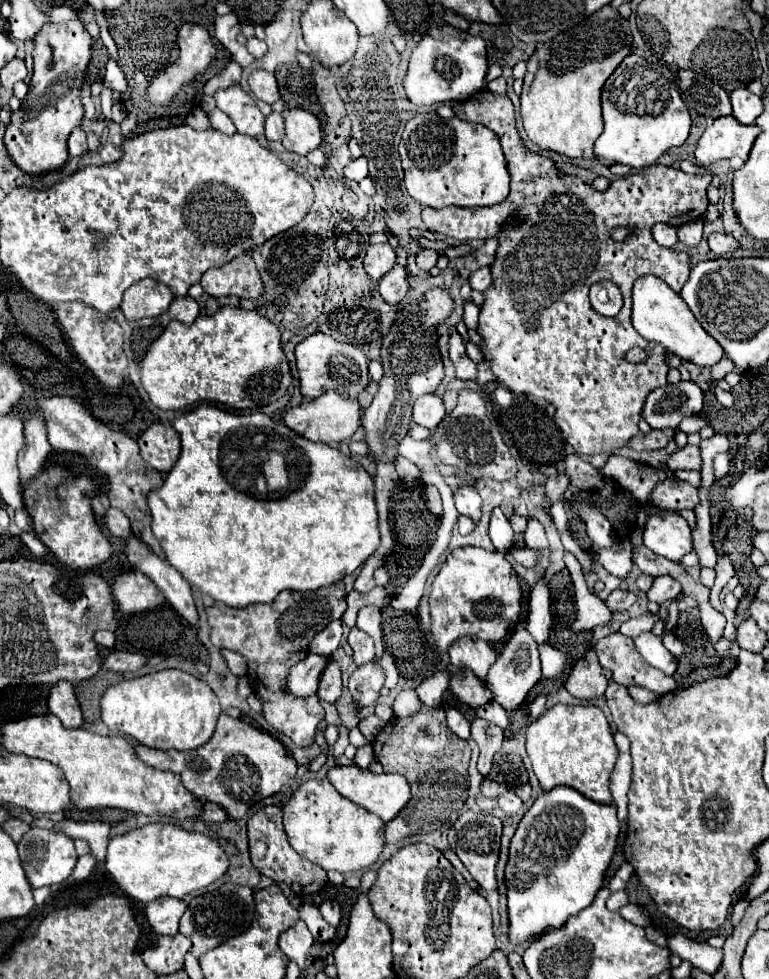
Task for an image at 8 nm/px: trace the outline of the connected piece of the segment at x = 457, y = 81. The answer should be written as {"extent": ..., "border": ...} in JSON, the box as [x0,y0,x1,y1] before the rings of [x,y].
{"extent":[403,24,487,106],"border":[[[451,24],[433,26],[421,38],[409,60],[409,72],[403,82],[407,98],[417,106],[435,106],[451,100],[467,100],[485,86],[487,50],[481,36],[471,36]]]}

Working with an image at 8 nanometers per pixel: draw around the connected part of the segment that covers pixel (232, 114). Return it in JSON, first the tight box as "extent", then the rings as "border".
{"extent":[215,84,265,136],"border":[[[233,84],[231,88],[225,88],[225,90],[217,90],[215,102],[217,102],[217,108],[233,120],[239,134],[245,134],[245,136],[263,134],[265,118],[259,112],[255,100],[239,84]]]}

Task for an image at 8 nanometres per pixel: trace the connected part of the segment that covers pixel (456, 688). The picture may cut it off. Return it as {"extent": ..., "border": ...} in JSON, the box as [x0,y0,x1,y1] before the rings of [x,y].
{"extent":[451,672,491,708],"border":[[[471,672],[453,674],[451,676],[451,692],[457,696],[459,702],[473,706],[473,708],[483,706],[491,700],[491,692],[487,692],[485,684],[481,680],[475,680],[475,676],[471,676]]]}

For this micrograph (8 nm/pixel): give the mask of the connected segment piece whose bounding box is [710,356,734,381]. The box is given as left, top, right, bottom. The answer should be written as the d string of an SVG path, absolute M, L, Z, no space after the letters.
M724 356L716 365L712 367L710 380L723 379L726 374L733 370L733 368L733 362Z

